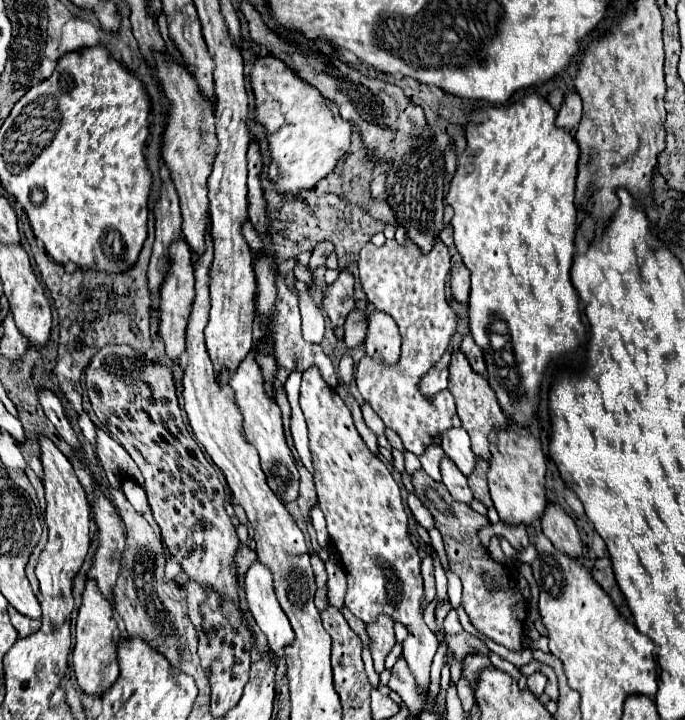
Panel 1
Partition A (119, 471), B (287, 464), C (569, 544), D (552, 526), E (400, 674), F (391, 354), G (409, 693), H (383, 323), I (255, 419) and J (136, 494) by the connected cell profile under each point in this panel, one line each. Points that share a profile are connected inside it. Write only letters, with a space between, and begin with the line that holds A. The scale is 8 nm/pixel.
A
B I
C D
E G
F H
J

